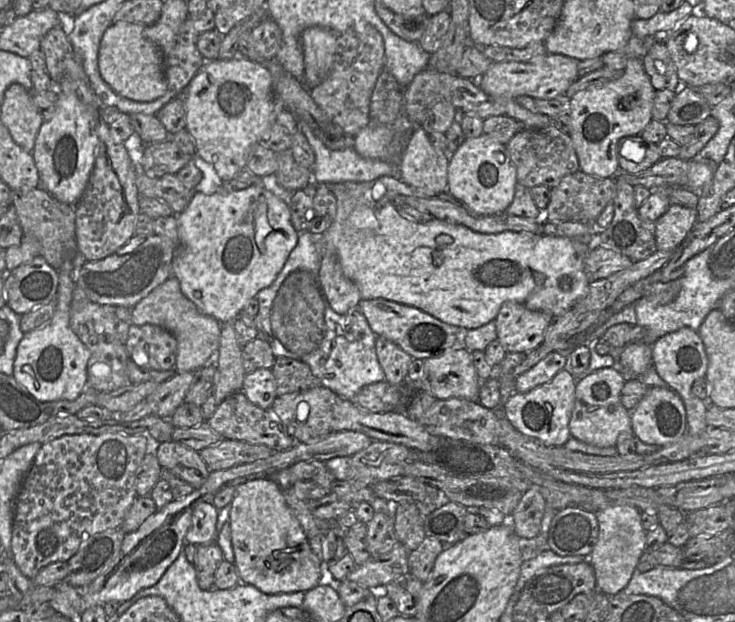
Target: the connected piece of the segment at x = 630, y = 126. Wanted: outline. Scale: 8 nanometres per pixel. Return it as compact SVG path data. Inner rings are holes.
M630 58L619 79L581 90L571 97L569 136L582 172L599 178L612 178L617 174L618 146L623 139L640 135L652 120L655 92L642 59Z

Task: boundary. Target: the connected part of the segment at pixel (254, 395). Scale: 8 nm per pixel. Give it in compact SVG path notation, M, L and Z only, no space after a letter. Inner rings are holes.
M260 368L246 373L241 392L255 405L270 410L278 396L277 384L271 369Z

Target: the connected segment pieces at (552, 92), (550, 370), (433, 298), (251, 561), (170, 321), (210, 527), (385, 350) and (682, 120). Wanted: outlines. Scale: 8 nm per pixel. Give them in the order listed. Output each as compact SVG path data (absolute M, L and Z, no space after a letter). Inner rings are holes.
M547 53L528 62L493 62L481 75L479 88L495 103L505 107L505 116L521 122L524 128L541 129L552 124L552 119L541 113L532 113L516 102L516 97L527 95L539 99L556 99L565 96L569 86L579 78L579 60L561 54Z
M550 352L529 370L515 378L515 390L525 393L549 382L560 370L565 368L567 355L561 352Z
M364 197L338 202L335 219L318 238L318 248L320 260L322 252L337 255L343 273L357 286L361 299L382 298L416 307L460 329L478 328L494 320L507 301L557 317L587 294L590 283L584 271L584 257L591 244L530 232L480 233L437 218L419 223L403 216L393 202L375 207Z
M270 477L254 478L235 488L228 522L240 582L253 585L266 594L284 594L307 592L325 579L325 564L312 551L309 539L287 505L282 490Z
M173 276L131 309L130 323L137 326L157 325L174 335L177 341L175 373L195 372L203 368L213 361L219 348L222 324L215 318L202 314L181 292L180 283Z
M211 501L197 504L192 510L191 526L186 533L185 541L195 545L216 542L218 512L219 509Z
M377 337L375 349L385 374L385 381L391 385L402 383L407 378L413 358L397 344L384 337Z
M683 84L677 91L666 122L675 125L698 125L711 115L711 106L694 88Z

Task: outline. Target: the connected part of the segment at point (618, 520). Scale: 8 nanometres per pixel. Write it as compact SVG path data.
M614 505L595 513L599 534L597 542L588 557L595 572L596 589L613 596L629 583L640 556L646 550L646 531L641 521L641 511L631 505Z

